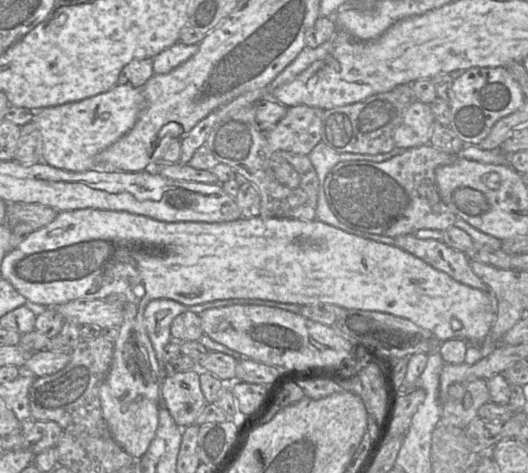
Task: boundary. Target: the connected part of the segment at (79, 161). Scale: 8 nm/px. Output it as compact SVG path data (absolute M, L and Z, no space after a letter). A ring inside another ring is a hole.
M116 84L107 92L78 102L34 110L35 114L32 122L37 124L42 135L43 162L70 172L79 173L94 170L96 156L132 129L144 104L145 99L142 87Z

